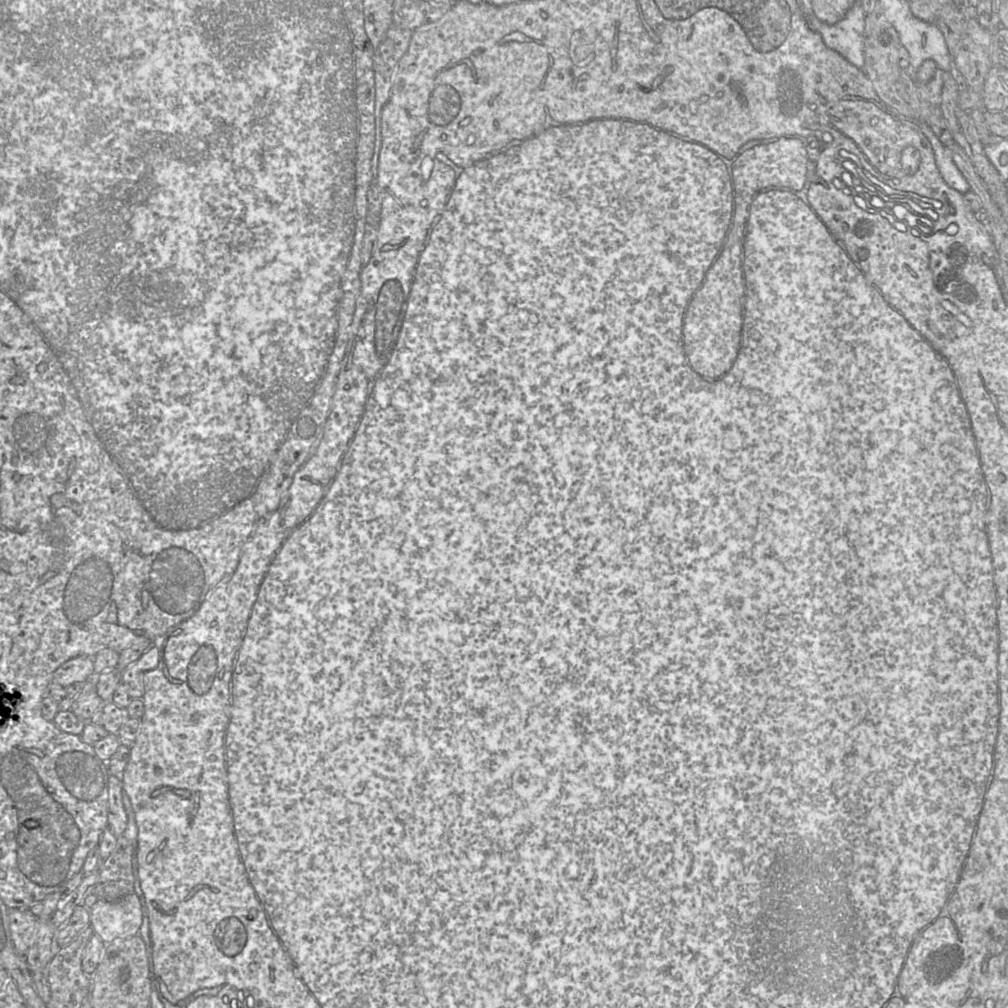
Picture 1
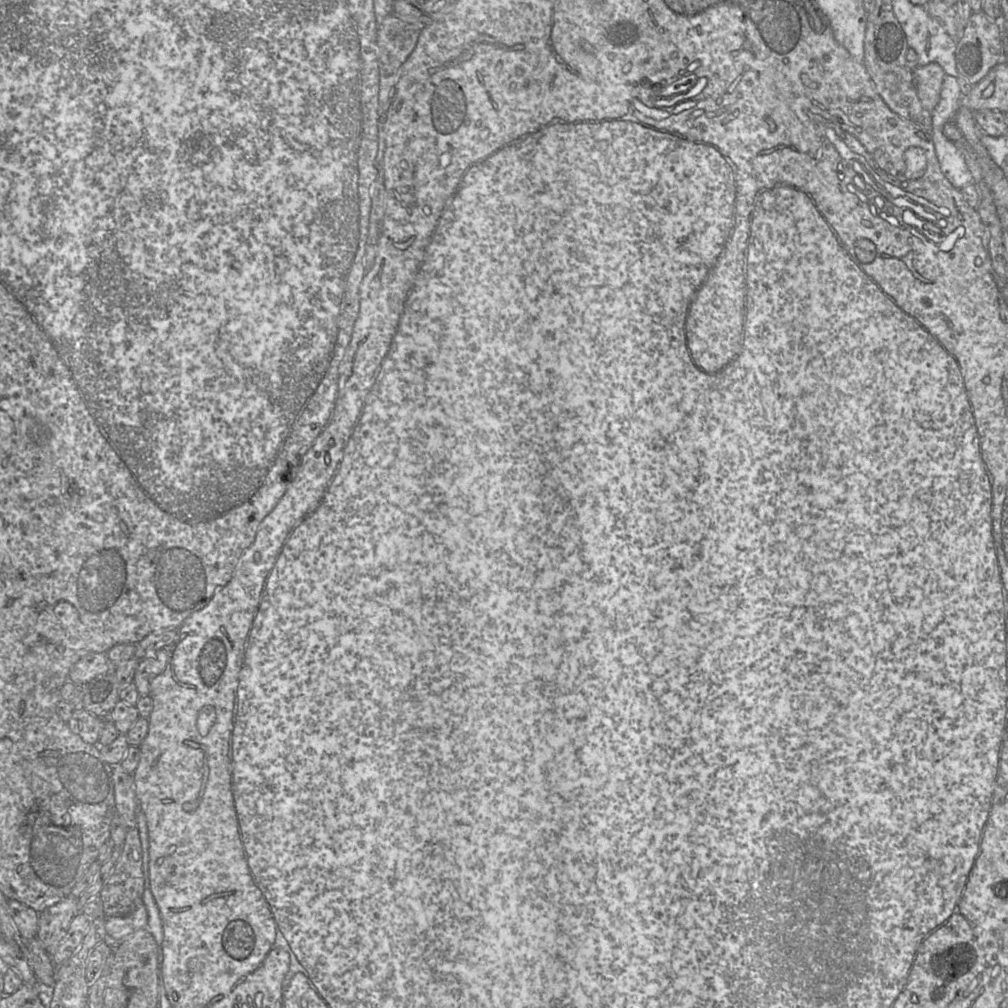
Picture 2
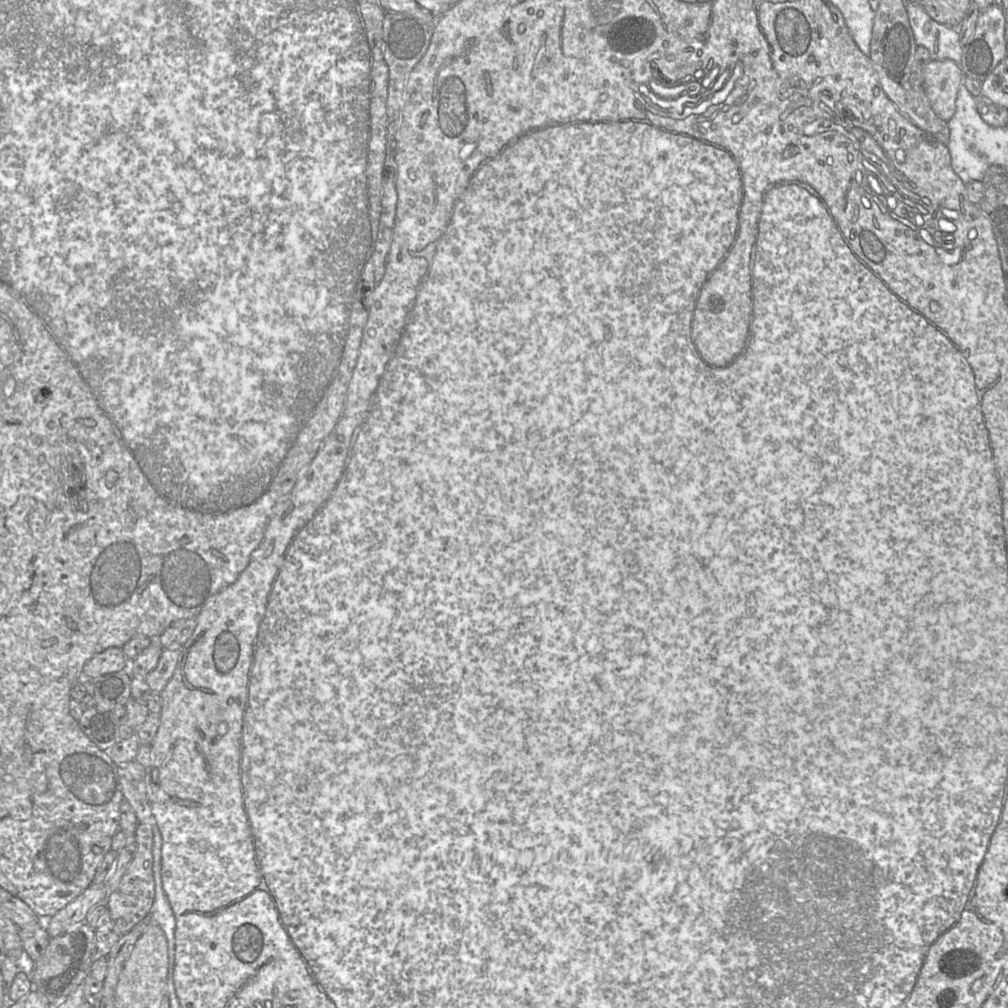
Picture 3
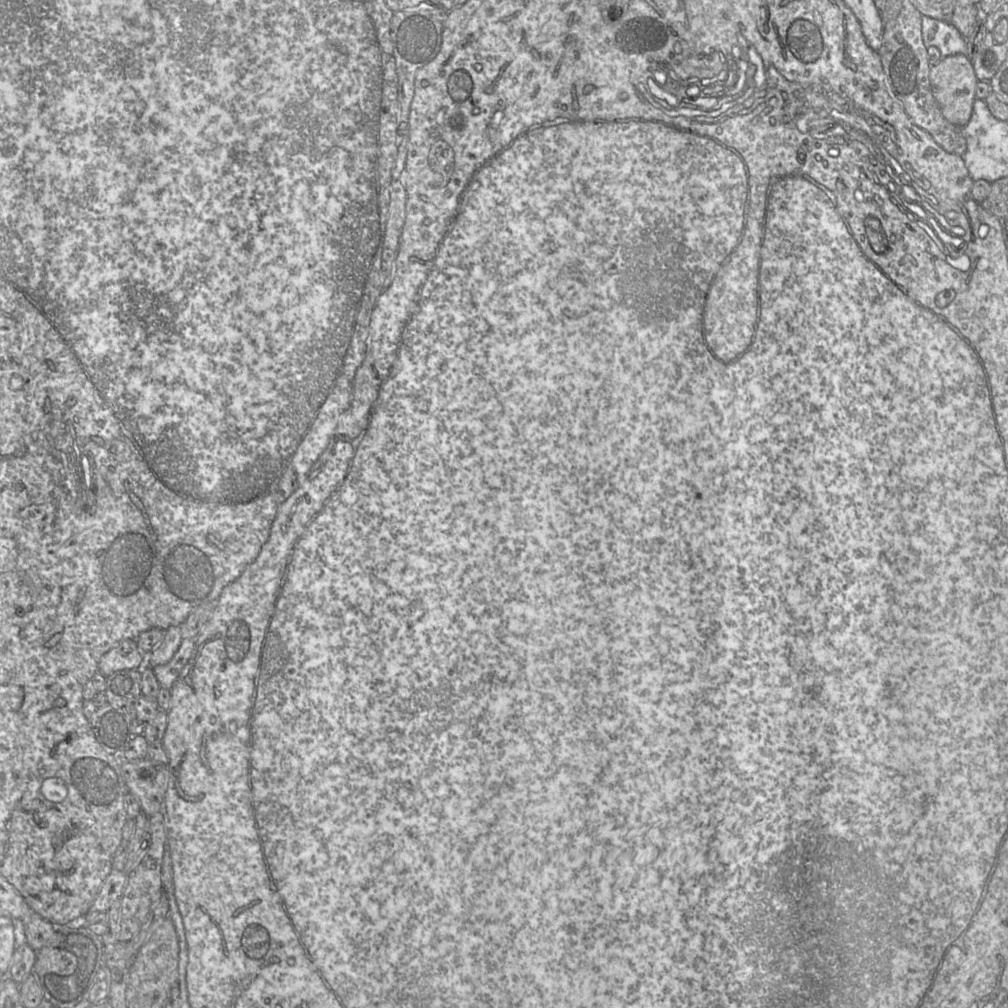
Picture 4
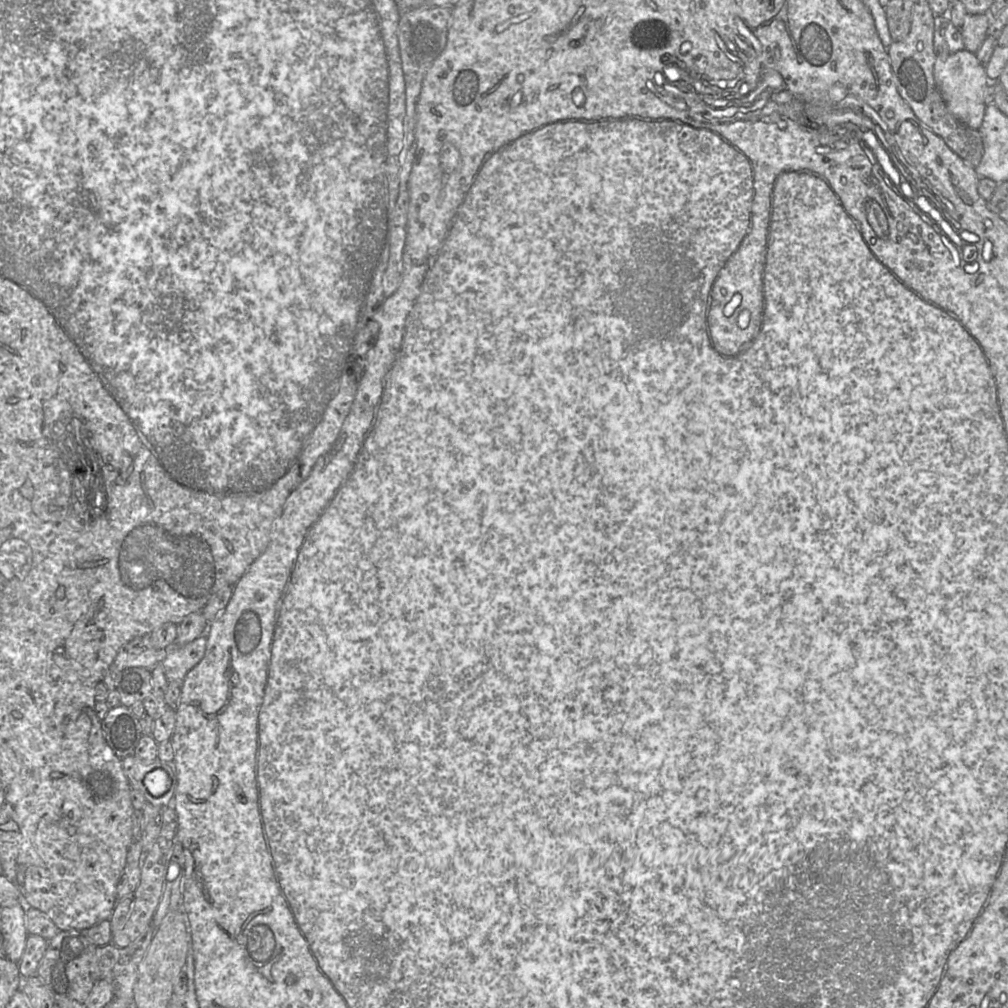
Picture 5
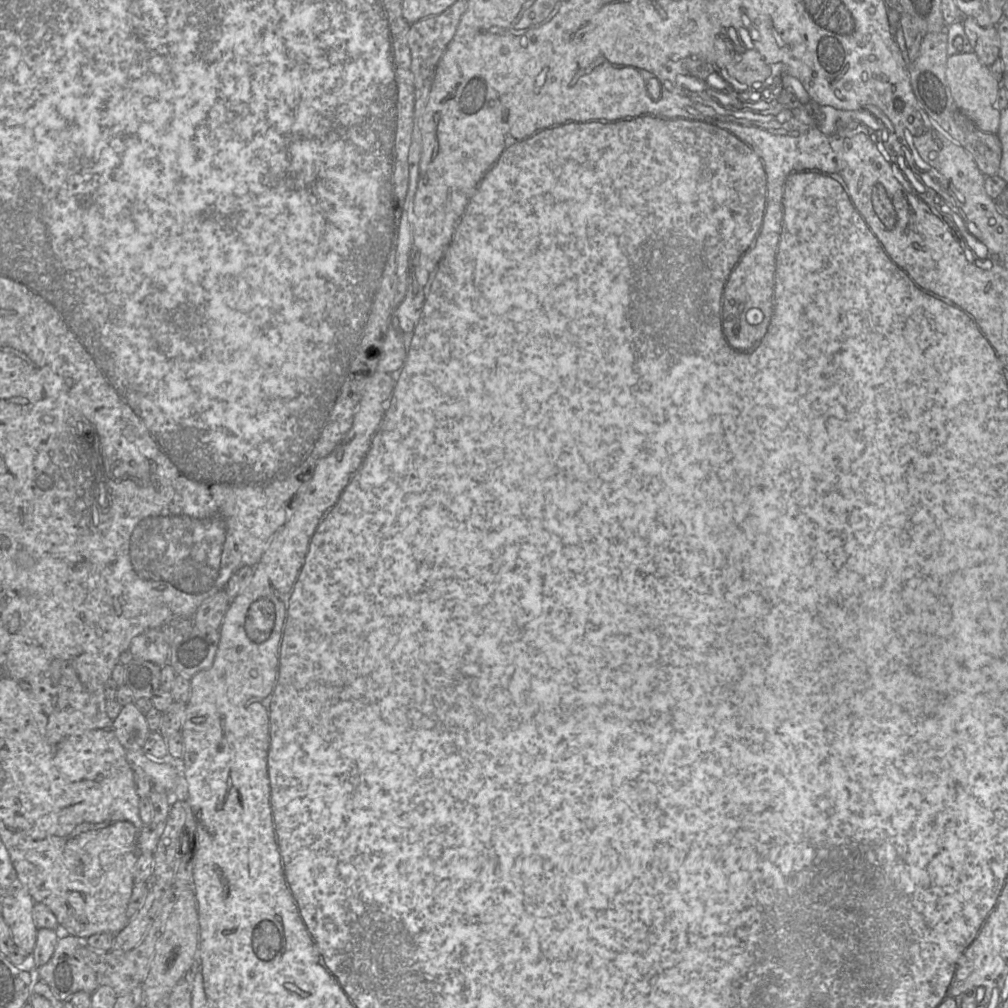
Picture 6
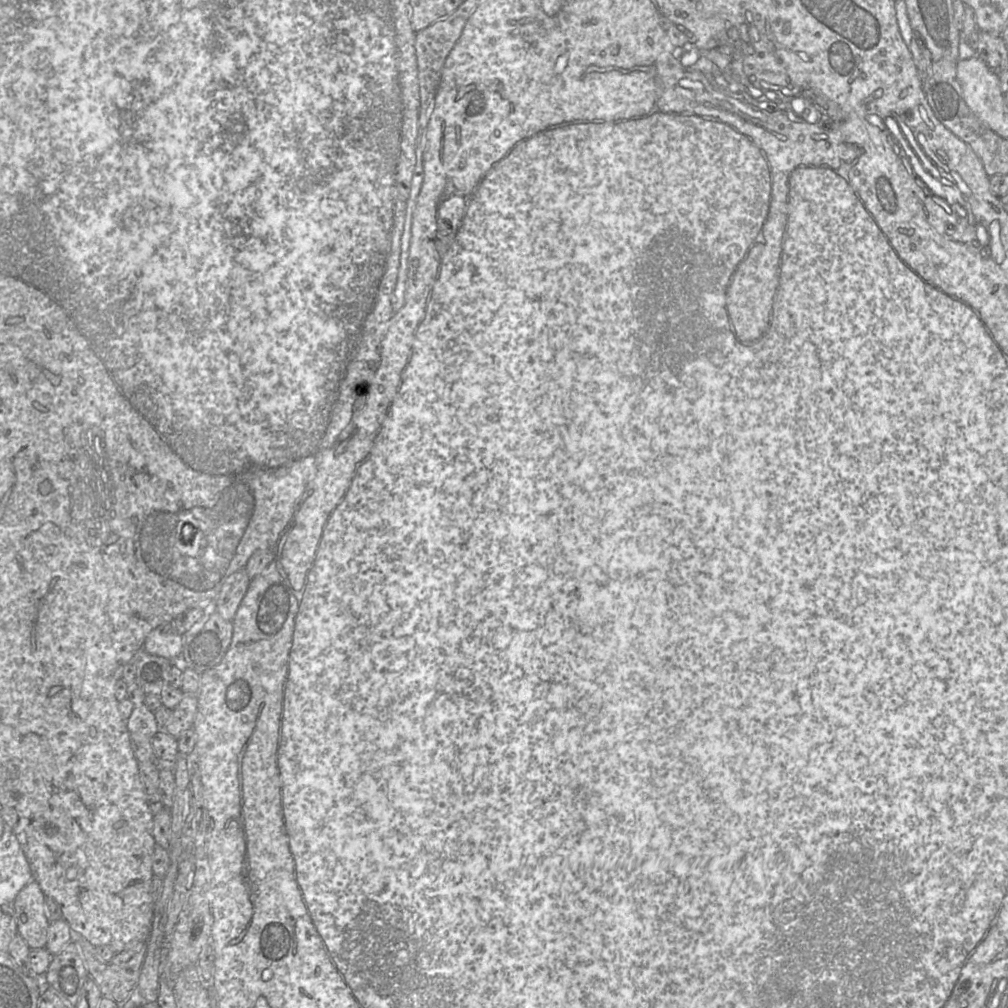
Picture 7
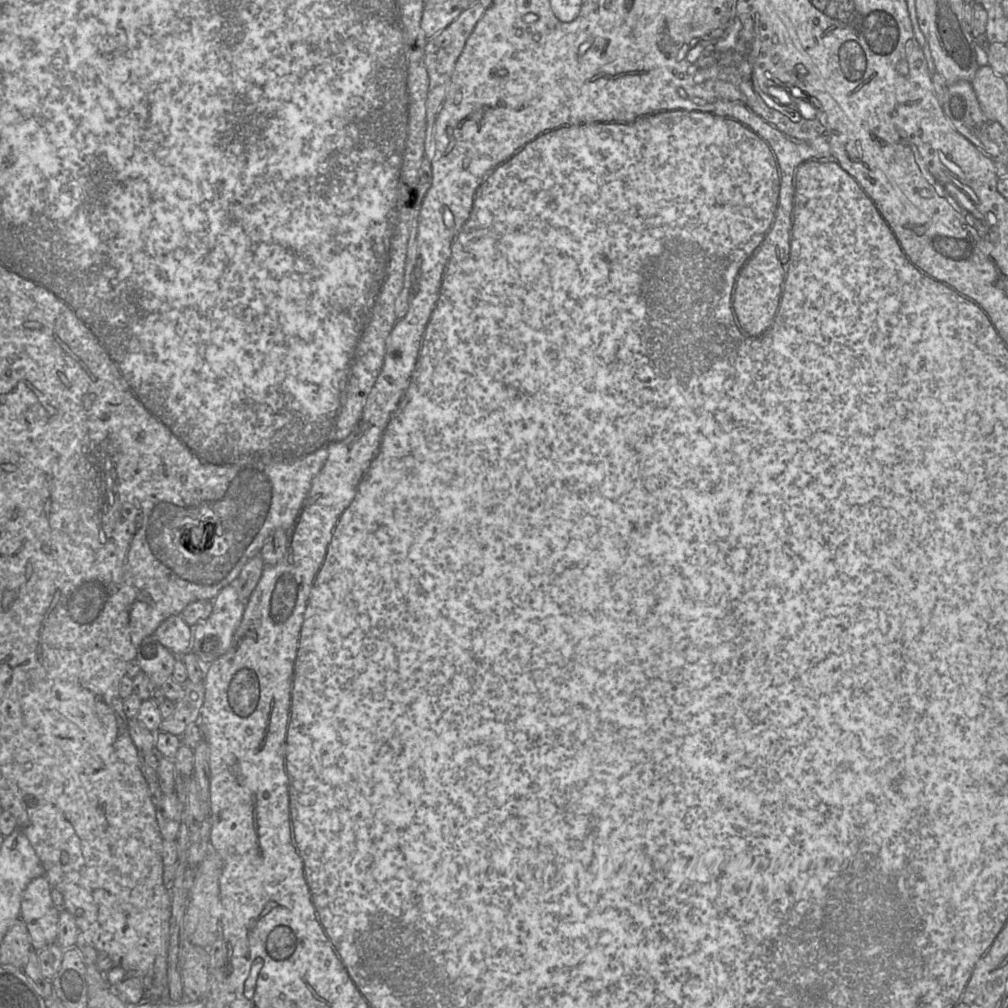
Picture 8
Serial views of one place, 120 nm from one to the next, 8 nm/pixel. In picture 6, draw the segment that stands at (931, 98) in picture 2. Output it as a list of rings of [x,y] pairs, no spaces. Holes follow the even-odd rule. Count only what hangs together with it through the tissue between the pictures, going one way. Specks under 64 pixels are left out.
[[[966,52],[948,56],[946,80],[954,101],[961,112],[981,131],[997,134],[1001,111],[996,106],[996,98],[1001,85],[977,55],[974,52]]]

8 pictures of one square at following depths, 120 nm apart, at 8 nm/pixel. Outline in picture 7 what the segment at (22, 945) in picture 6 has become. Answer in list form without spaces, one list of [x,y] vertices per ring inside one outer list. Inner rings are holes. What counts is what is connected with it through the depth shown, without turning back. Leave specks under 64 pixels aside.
[[[32,879],[11,903],[18,933],[31,949],[45,948],[50,921],[45,915],[45,897],[39,883]]]

